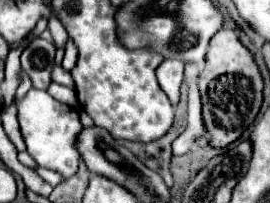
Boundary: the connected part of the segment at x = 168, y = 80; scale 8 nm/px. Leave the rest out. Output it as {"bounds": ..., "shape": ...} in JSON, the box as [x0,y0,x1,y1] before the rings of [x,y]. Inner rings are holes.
{"bounds":[156,59,184,107],"shape":[[[166,59],[158,69],[156,69],[158,83],[162,91],[168,95],[170,103],[176,107],[180,101],[180,83],[184,77],[184,65],[178,59]]]}

